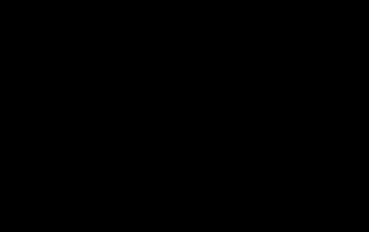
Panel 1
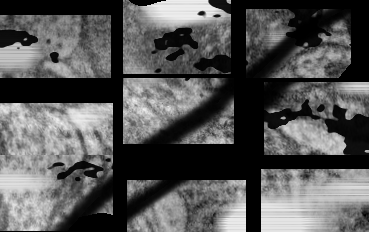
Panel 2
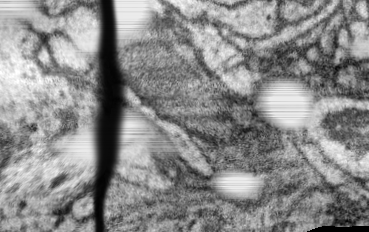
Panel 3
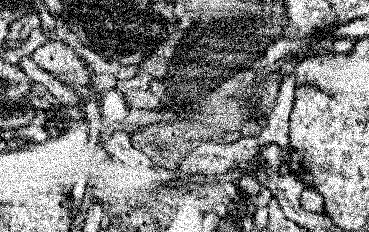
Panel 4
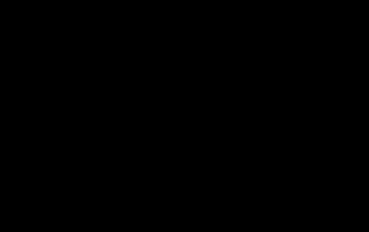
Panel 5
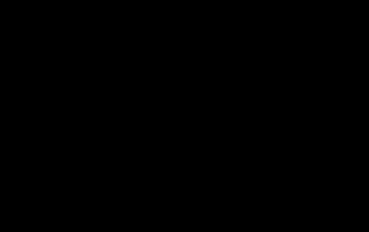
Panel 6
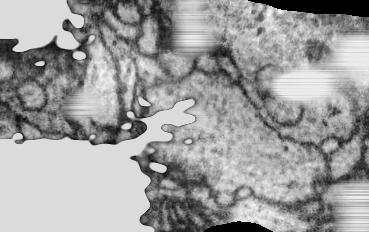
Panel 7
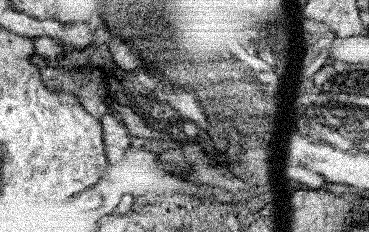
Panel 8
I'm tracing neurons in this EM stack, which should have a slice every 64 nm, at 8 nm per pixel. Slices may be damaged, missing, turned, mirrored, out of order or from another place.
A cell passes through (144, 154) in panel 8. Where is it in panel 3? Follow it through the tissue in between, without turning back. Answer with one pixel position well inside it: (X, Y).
(139, 164)

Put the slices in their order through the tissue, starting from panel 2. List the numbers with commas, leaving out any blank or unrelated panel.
2, 4, 8, 3, 7

